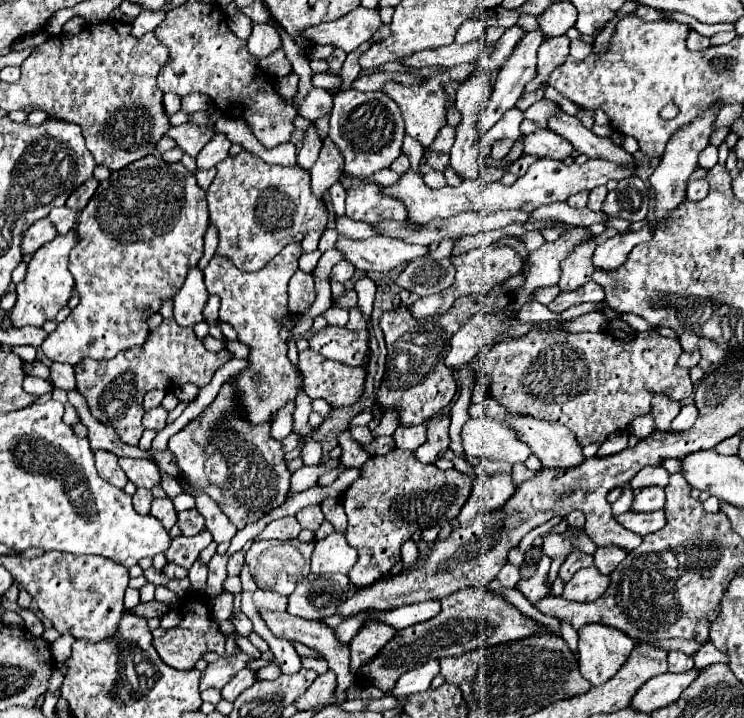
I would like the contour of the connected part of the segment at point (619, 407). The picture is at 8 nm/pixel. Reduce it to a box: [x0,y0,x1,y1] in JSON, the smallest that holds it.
[480,329,694,443]

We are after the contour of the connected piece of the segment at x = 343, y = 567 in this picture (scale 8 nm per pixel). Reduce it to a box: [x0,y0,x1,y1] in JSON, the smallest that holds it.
[312,531,358,575]

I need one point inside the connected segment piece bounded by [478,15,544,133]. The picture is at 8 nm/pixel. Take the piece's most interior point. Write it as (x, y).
(520, 69)

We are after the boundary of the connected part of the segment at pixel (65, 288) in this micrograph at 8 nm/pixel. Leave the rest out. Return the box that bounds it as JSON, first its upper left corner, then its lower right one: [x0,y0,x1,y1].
[8,231,78,329]

